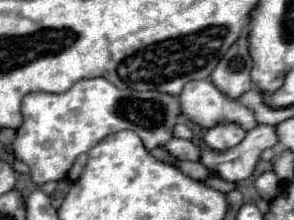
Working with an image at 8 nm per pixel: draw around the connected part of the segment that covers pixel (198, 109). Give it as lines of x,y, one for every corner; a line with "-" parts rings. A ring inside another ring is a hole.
210,80
188,82
178,100
182,104
182,114
202,128
218,126
222,122
240,124
244,130
258,126
256,116
248,106
222,94

